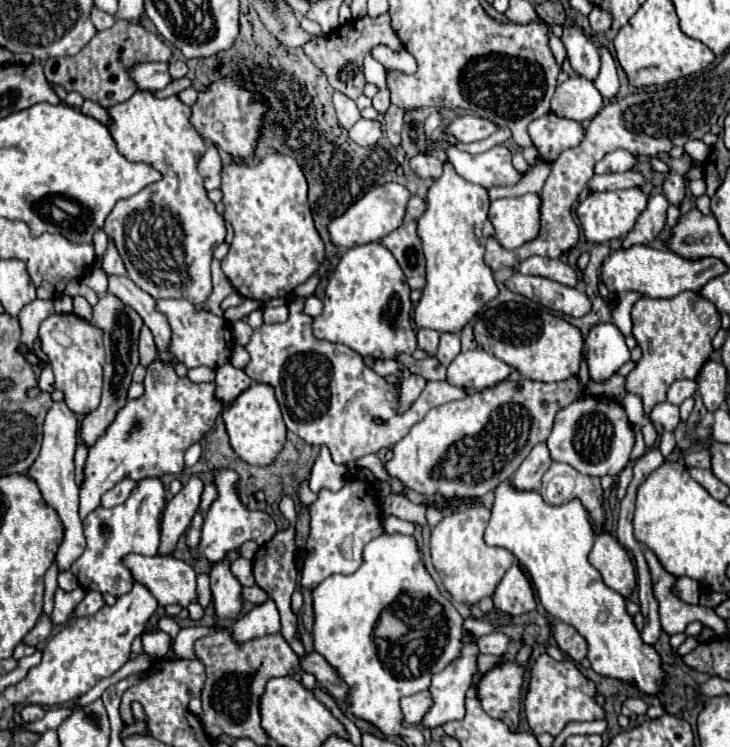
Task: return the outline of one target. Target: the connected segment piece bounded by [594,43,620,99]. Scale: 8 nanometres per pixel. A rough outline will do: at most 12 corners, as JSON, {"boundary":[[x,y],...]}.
{"boundary":[[596,43],[602,69],[594,85],[604,99],[620,89],[614,57]]}

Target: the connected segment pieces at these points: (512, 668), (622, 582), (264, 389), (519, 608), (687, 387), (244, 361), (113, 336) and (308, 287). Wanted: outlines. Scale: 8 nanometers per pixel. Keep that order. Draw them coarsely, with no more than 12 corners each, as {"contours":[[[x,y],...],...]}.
{"contours":[[[500,661],[482,675],[482,709],[520,723],[524,667]],[[602,531],[590,563],[604,583],[626,597],[636,571],[624,545]],[[254,383],[228,407],[232,449],[270,465],[286,425],[270,385]],[[516,563],[492,599],[512,617],[536,609],[530,581]],[[674,381],[668,401],[680,405],[696,393],[696,381]],[[242,345],[232,351],[234,367],[244,369],[250,361],[248,351]],[[106,293],[92,307],[104,331],[104,391],[80,427],[90,447],[126,403],[142,317]],[[314,275],[294,293],[298,297],[310,297],[316,289],[320,277]]]}

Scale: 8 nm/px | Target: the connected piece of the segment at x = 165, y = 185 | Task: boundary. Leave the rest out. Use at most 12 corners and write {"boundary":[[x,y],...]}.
{"boundary":[[178,97],[108,107],[128,161],[162,179],[104,221],[128,277],[206,309],[226,237]]}

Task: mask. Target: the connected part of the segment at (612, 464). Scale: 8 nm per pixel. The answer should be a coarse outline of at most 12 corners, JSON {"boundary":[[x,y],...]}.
{"boundary":[[586,395],[546,443],[584,475],[618,475],[634,429],[620,401]]}

